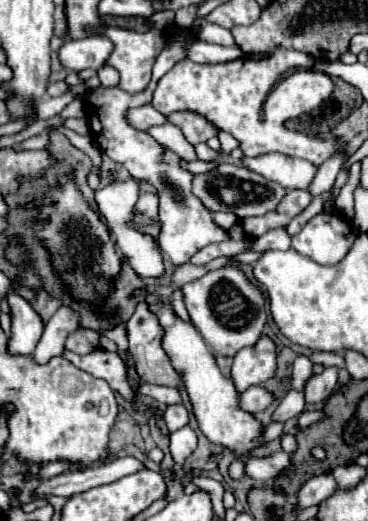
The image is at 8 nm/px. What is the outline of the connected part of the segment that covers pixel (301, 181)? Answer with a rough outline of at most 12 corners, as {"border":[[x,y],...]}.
{"border":[[277,152],[243,158],[249,170],[289,190],[307,190],[311,162]]}

